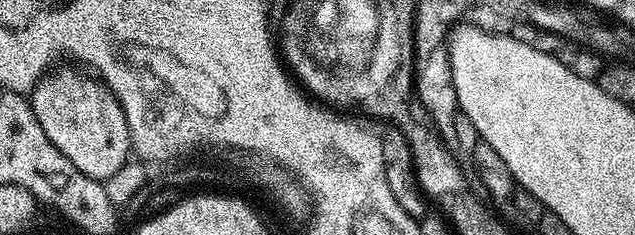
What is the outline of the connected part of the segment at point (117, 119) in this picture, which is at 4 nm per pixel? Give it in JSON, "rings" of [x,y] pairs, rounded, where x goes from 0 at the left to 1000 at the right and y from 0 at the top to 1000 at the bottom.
{"rings":[[[128,289],[98,294],[93,311],[80,306],[60,340],[60,366],[47,383],[44,426],[47,464],[57,489],[63,540],[69,540],[69,574],[88,621],[107,681],[132,745],[165,779],[189,711],[195,711],[208,651],[202,506],[195,506],[195,472],[189,438],[176,404],[176,387],[153,323],[137,319]]]}

